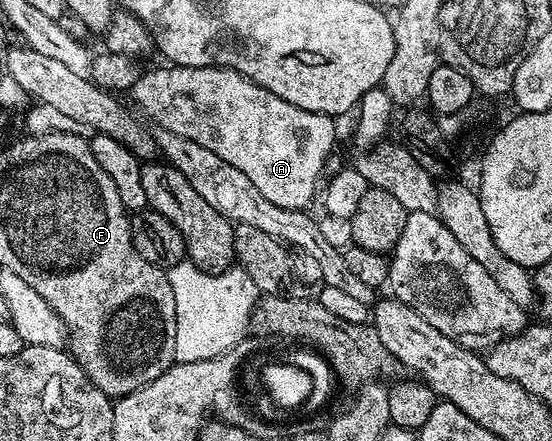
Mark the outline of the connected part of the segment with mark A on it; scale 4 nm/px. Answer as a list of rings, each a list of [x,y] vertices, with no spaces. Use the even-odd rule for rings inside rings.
[[[164,66],[154,71],[142,70],[133,83],[131,96],[141,106],[142,116],[145,114],[147,118],[154,119],[157,127],[179,133],[179,137],[191,137],[195,145],[203,145],[203,149],[209,149],[227,161],[227,165],[239,169],[239,173],[243,173],[243,177],[247,177],[247,181],[251,181],[251,185],[255,185],[255,189],[259,189],[271,205],[279,205],[288,211],[299,211],[310,206],[308,203],[316,191],[318,194],[319,184],[326,174],[325,162],[337,139],[334,116],[299,109],[299,105],[291,105],[283,101],[283,97],[275,97],[275,93],[263,89],[253,79],[229,67]]]

